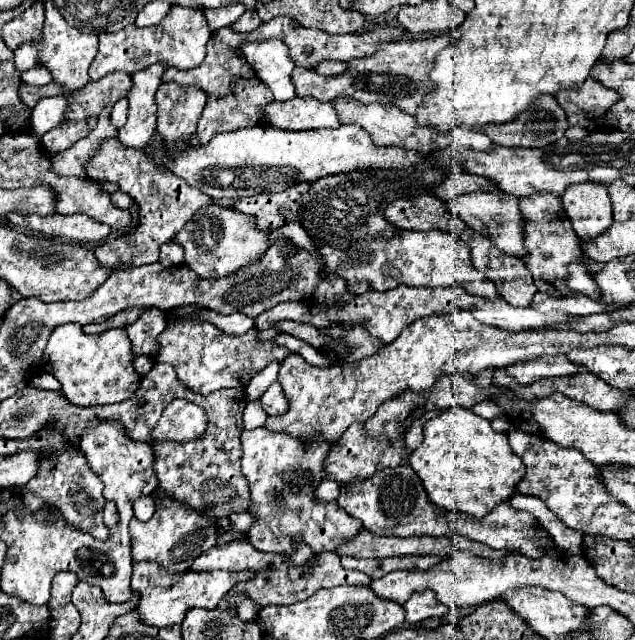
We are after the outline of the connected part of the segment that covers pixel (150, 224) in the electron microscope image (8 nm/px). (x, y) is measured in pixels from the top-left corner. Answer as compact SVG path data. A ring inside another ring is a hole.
M111 139L107 145L103 145L103 149L99 149L99 153L87 165L87 175L89 179L105 179L117 183L121 191L135 199L141 211L141 223L133 233L109 237L95 249L97 261L109 269L155 263L159 259L159 247L171 241L183 229L183 225L195 215L195 211L217 203L217 199L207 197L203 191L187 185L169 169L163 169L161 165L151 161L151 157L145 151L123 149L123 145L117 139Z

